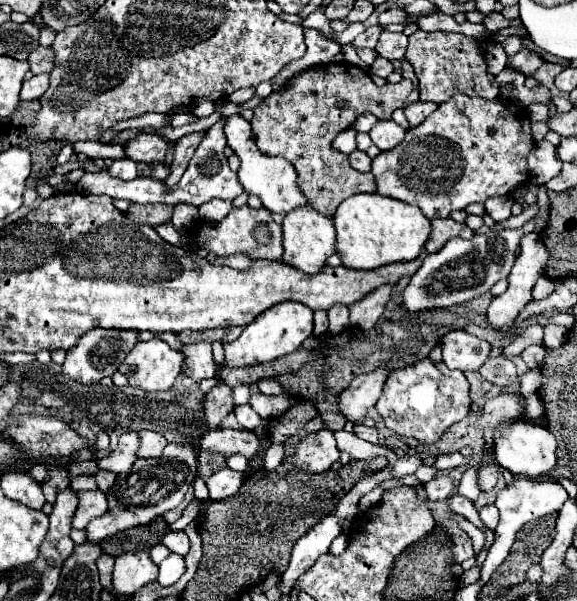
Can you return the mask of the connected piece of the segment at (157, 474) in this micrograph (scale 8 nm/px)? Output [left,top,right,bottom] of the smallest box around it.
[85,444,197,544]

